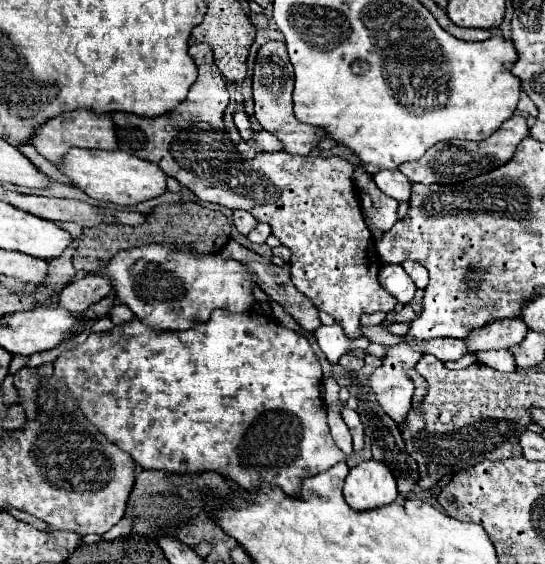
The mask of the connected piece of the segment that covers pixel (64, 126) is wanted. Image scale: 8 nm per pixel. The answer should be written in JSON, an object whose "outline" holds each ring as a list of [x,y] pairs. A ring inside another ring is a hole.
{"outline":[[[74,110],[68,114],[60,114],[50,118],[46,124],[38,126],[30,136],[30,144],[50,162],[60,162],[62,154],[72,148],[102,148],[116,150],[116,136],[112,132],[112,116],[110,114],[92,114],[92,110]]]}

